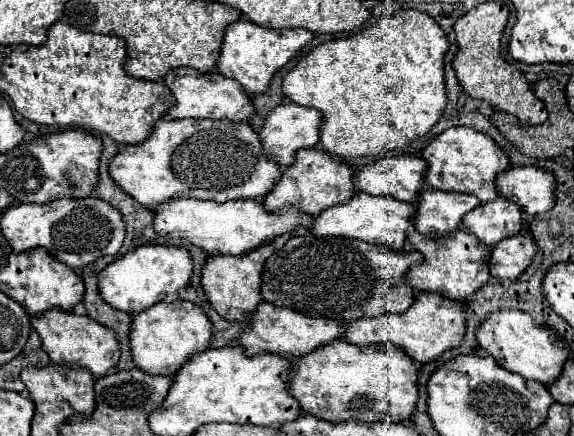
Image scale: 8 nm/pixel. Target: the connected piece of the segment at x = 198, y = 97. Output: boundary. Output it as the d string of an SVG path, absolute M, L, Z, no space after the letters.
M172 69L164 77L164 85L172 91L176 105L166 113L170 119L228 119L228 121L246 121L254 115L254 105L248 93L238 85L238 81L222 77L218 71L198 73L194 69Z

